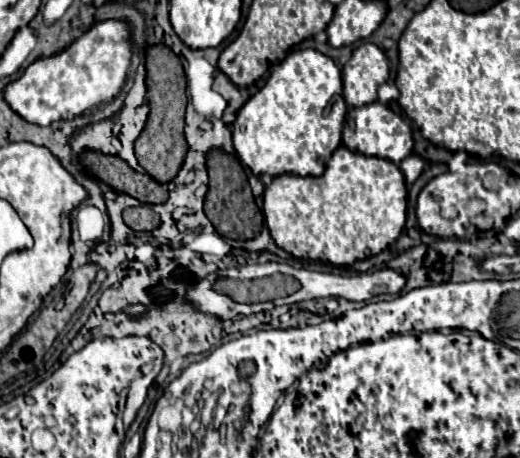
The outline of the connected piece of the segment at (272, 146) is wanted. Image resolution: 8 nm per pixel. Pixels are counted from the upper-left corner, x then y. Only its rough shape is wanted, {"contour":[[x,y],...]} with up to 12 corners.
{"contour":[[289,53],[237,113],[253,175],[321,175],[341,145],[343,75]]}

